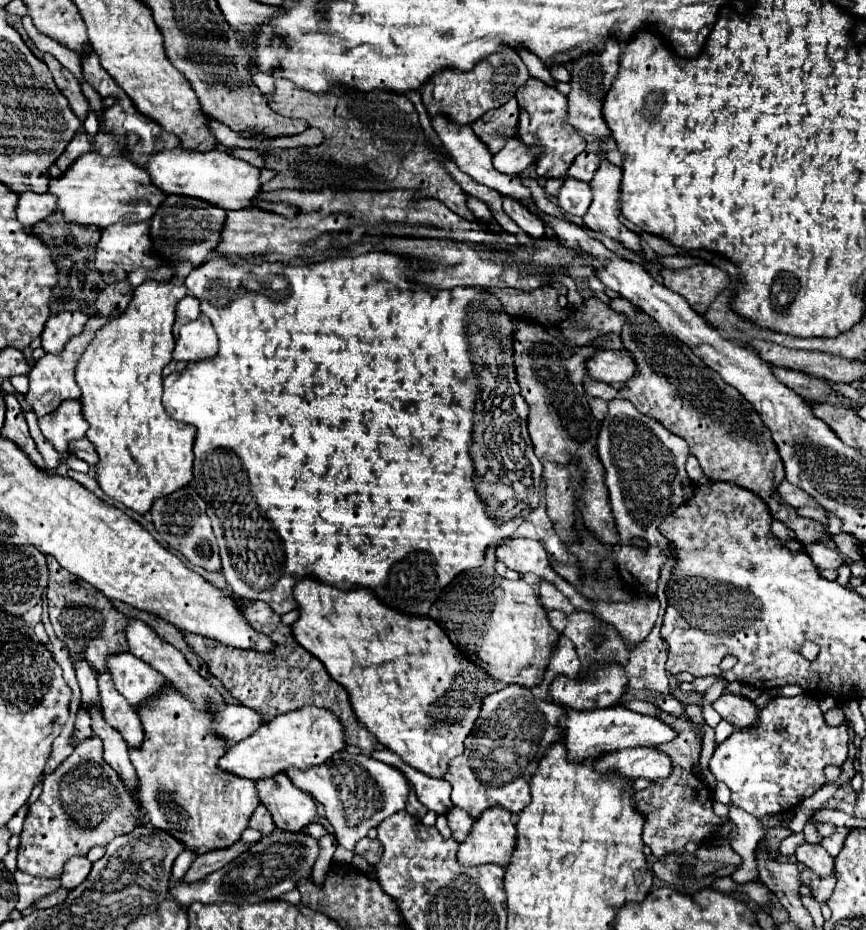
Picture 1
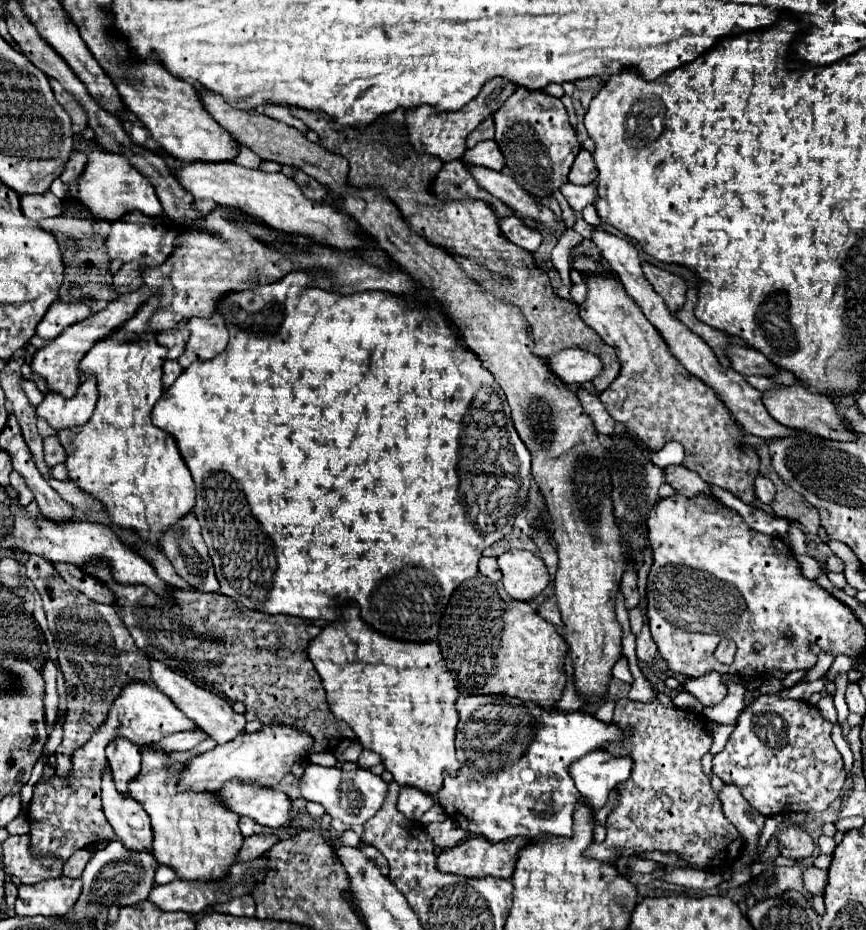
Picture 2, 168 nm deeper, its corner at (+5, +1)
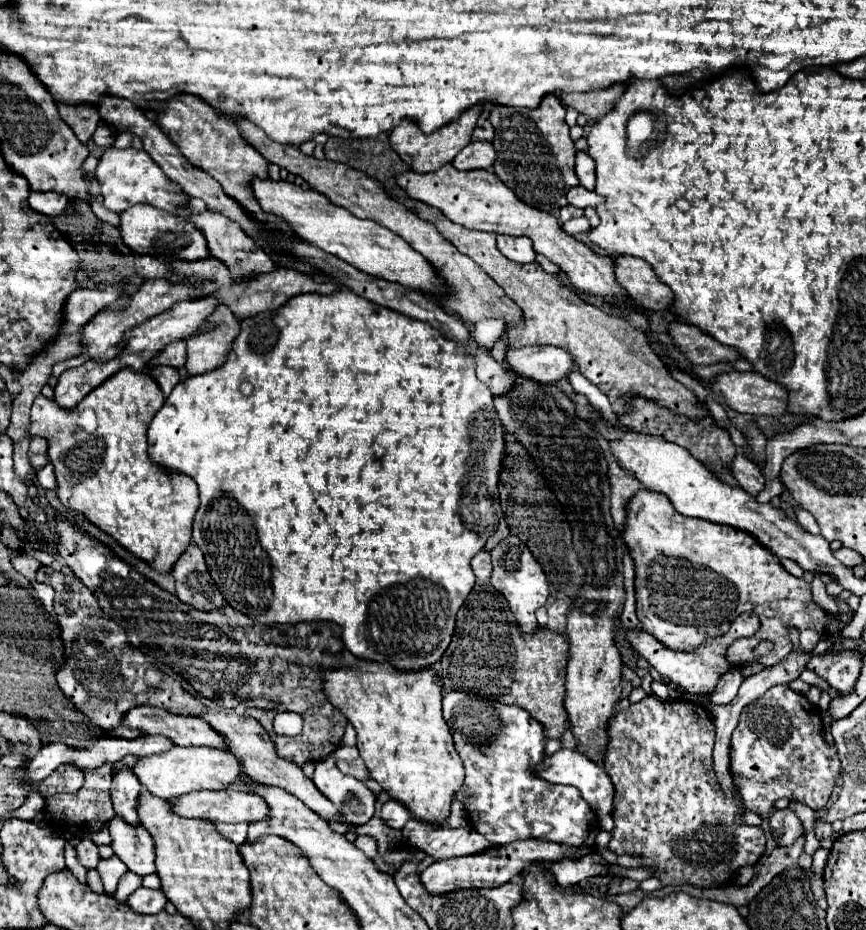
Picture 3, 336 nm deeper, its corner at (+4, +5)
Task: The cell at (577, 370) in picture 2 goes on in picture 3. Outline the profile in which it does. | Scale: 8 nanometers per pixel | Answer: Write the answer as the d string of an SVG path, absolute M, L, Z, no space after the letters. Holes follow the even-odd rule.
M528 346L528 348L508 348L506 360L514 372L530 376L532 380L554 384L574 370L574 358L556 346Z

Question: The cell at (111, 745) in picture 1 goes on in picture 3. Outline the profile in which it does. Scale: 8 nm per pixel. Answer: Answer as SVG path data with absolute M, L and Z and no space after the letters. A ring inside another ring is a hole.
M120 816L108 822L112 850L128 866L130 872L146 876L156 872L154 866L154 840L142 824L128 824Z

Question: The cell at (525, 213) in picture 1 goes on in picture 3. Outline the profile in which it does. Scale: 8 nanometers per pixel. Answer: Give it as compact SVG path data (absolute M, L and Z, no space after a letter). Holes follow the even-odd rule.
M498 234L498 250L514 260L514 262L532 262L536 258L532 240L526 236L506 236L506 234Z

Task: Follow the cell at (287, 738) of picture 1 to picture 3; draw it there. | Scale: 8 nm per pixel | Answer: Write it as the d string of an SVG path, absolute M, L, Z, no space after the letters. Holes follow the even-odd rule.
M174 746L170 752L140 758L140 762L132 768L132 772L154 796L164 800L172 800L194 790L228 788L230 784L238 782L244 776L240 760L230 750L208 748L208 746Z

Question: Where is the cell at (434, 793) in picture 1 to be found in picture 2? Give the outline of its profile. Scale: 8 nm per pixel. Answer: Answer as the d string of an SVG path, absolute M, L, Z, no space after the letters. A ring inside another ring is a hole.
M401 788L399 800L397 800L397 810L409 818L409 820L421 820L421 816L435 804L435 798L419 792L417 788Z

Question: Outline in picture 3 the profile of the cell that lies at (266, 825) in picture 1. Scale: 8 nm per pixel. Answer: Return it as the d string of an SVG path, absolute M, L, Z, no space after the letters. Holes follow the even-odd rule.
M216 824L218 832L224 832L226 838L230 838L234 844L244 844L246 842L246 832L248 832L248 824Z

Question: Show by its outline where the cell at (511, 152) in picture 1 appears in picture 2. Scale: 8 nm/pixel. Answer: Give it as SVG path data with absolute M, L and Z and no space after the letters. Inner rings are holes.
M487 140L487 142L477 144L475 148L469 148L463 154L461 162L467 166L481 166L481 168L491 168L491 170L503 170L505 166L503 154L499 152L495 140Z

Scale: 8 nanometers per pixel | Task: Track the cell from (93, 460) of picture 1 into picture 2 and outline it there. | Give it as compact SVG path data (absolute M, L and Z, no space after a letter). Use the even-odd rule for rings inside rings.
M49 436L43 440L43 448L45 448L45 464L61 464L65 460L65 448L61 448L57 436Z

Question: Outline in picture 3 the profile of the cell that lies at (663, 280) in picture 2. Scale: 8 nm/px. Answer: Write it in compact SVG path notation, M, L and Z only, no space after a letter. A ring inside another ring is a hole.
M618 256L616 258L616 280L644 310L666 310L674 296L672 290L658 280L654 268L636 256Z

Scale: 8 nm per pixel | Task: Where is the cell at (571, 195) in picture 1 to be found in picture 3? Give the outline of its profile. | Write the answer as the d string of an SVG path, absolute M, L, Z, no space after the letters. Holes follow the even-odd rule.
M584 186L570 188L568 194L566 194L566 198L568 198L568 202L570 202L572 206L578 206L578 208L588 208L588 206L596 208L596 206L602 204L602 200L604 200L600 194L596 194L594 190L586 190Z

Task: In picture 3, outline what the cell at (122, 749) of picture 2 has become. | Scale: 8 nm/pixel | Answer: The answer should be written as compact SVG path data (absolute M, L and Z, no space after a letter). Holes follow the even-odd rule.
M122 766L118 768L118 772L114 774L112 780L112 788L110 788L110 796L112 796L112 804L114 804L114 812L118 816L122 816L126 822L130 824L138 824L138 814L136 814L136 798L140 794L144 786L140 784L140 780L134 776L130 766Z

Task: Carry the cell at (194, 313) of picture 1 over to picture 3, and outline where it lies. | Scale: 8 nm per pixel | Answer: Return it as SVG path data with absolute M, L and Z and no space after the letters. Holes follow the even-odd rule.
M186 340L170 342L164 350L160 350L160 352L150 360L152 366L168 364L168 366L174 366L174 368L182 368L184 362L186 362Z

